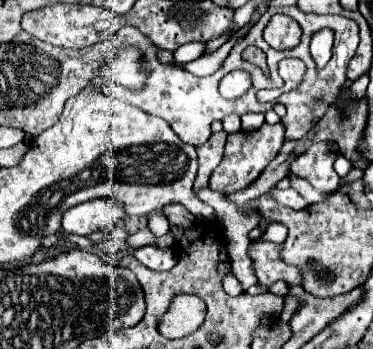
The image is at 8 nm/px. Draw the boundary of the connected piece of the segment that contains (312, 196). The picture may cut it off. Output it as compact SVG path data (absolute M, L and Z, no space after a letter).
M288 175L288 179L290 179L290 187L296 189L308 203L316 203L316 201L328 197L328 193L318 193L306 179L300 179L296 175Z

